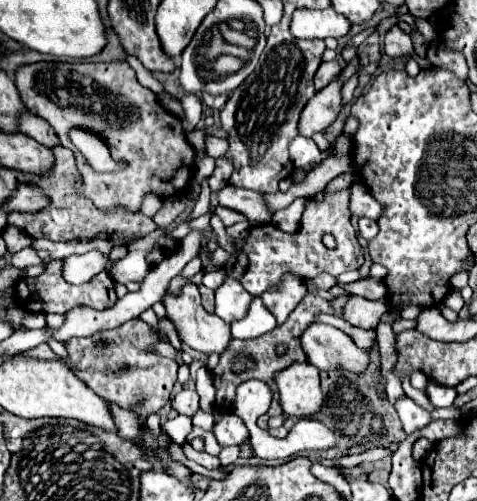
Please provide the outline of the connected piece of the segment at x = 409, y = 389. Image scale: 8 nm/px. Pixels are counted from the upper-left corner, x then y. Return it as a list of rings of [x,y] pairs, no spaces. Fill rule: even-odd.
[[[408,376],[404,377],[401,382],[403,390],[409,398],[414,400],[419,406],[428,410],[429,412],[435,410],[435,408],[430,404],[428,398],[426,398],[426,395],[422,391],[417,390],[411,386],[410,378]]]

